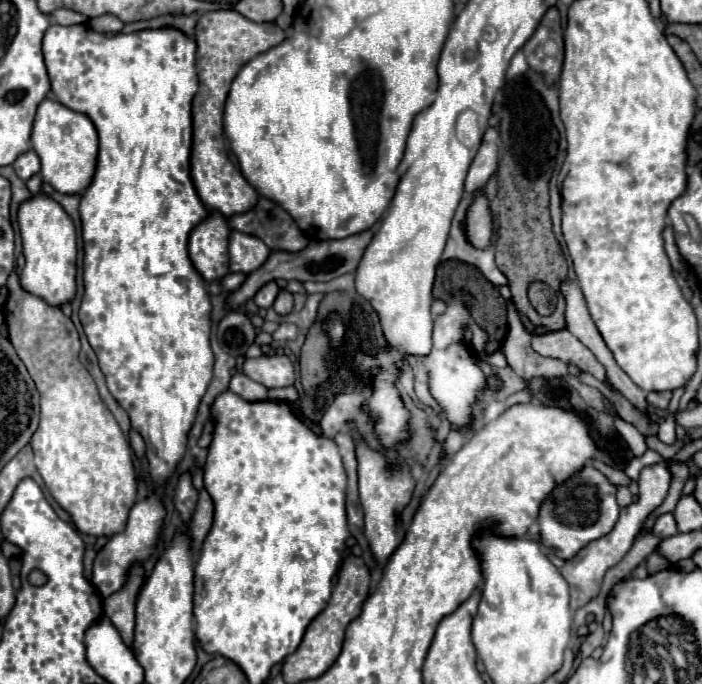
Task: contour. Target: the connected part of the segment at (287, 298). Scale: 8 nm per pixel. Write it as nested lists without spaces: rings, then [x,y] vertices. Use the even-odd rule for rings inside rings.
[[[282,289],[282,291],[278,293],[276,301],[274,301],[274,309],[276,309],[278,315],[290,313],[290,311],[292,311],[292,293],[288,293],[288,291]]]

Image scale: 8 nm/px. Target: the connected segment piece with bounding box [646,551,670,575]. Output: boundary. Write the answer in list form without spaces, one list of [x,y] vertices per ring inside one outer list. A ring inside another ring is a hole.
[[[656,551],[648,557],[648,561],[646,561],[646,565],[648,565],[648,573],[650,575],[654,575],[654,573],[658,573],[658,571],[664,571],[664,569],[668,569],[670,567],[670,563],[666,561],[666,559],[662,559]]]

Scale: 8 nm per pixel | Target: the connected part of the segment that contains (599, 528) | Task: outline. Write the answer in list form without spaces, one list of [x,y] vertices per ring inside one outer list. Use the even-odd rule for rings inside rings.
[[[586,465],[580,473],[558,485],[542,503],[542,513],[538,515],[538,523],[542,527],[542,545],[554,549],[560,559],[572,559],[590,541],[608,535],[616,521],[616,487],[592,465]]]

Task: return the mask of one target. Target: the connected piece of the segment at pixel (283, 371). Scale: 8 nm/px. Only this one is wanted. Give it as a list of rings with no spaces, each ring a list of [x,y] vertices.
[[[272,355],[272,357],[258,357],[258,359],[244,359],[242,373],[250,379],[262,383],[268,389],[280,389],[294,385],[294,365],[286,355]]]

